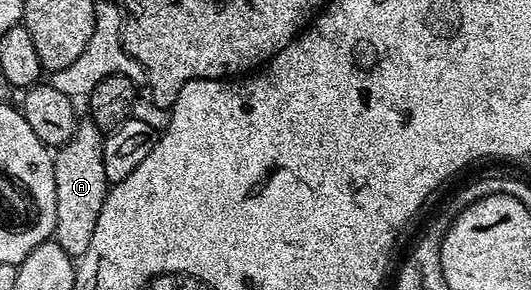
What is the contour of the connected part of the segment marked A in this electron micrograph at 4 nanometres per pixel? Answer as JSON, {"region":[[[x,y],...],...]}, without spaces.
{"region":[[[84,117],[76,124],[76,131],[63,146],[55,152],[54,197],[56,198],[55,243],[66,254],[79,257],[90,249],[90,237],[94,237],[94,225],[98,225],[98,213],[102,213],[102,201],[108,196],[109,182],[106,165],[102,165],[104,135]]]}

